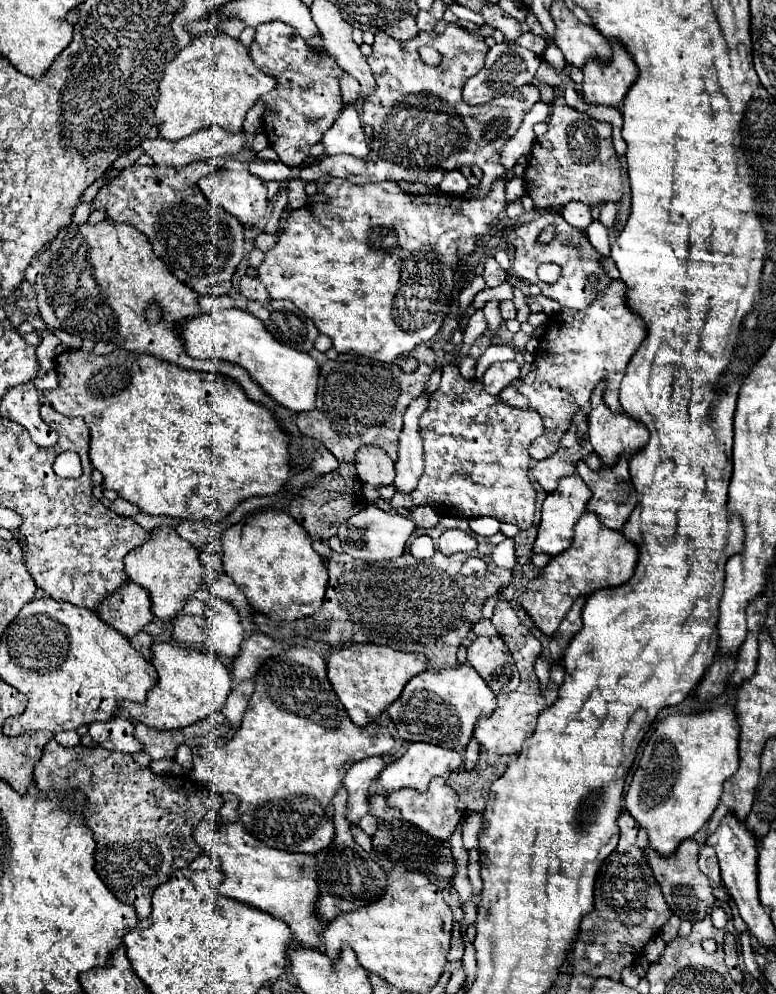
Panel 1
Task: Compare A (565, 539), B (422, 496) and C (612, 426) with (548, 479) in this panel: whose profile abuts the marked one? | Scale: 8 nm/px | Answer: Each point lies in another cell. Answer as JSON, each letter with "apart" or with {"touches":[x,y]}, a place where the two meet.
{"A":{"touches":[560,480]},"B":{"touches":[530,471]},"C":{"touches":[590,443]}}

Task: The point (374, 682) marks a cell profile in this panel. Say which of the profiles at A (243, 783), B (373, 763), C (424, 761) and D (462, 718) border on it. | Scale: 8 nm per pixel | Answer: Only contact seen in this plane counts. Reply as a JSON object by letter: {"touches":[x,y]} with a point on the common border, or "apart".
{"A":{"touches":[340,700]},"B":"apart","C":"apart","D":{"touches":[404,686]}}

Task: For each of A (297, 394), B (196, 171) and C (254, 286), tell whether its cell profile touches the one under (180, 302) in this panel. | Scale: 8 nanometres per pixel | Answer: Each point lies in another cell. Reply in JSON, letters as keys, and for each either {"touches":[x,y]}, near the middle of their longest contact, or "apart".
{"A":{"touches":[222,360]},"B":{"touches":[154,252]},"C":"apart"}

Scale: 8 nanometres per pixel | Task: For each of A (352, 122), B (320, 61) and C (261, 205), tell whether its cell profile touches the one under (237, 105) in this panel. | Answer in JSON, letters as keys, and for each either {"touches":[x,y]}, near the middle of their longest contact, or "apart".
{"A":"apart","B":{"touches":[263,72]},"C":"apart"}

